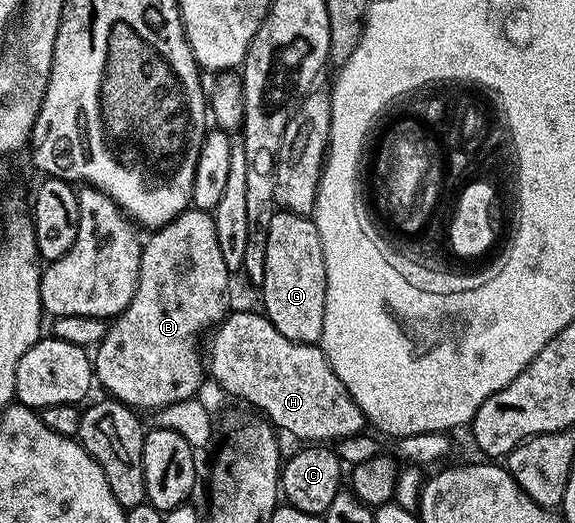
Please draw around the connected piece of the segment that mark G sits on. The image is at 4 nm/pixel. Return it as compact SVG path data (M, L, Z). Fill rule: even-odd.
M276 209L269 228L269 241L265 244L262 313L281 336L314 346L322 339L325 328L326 287L325 256L314 221L306 214Z

